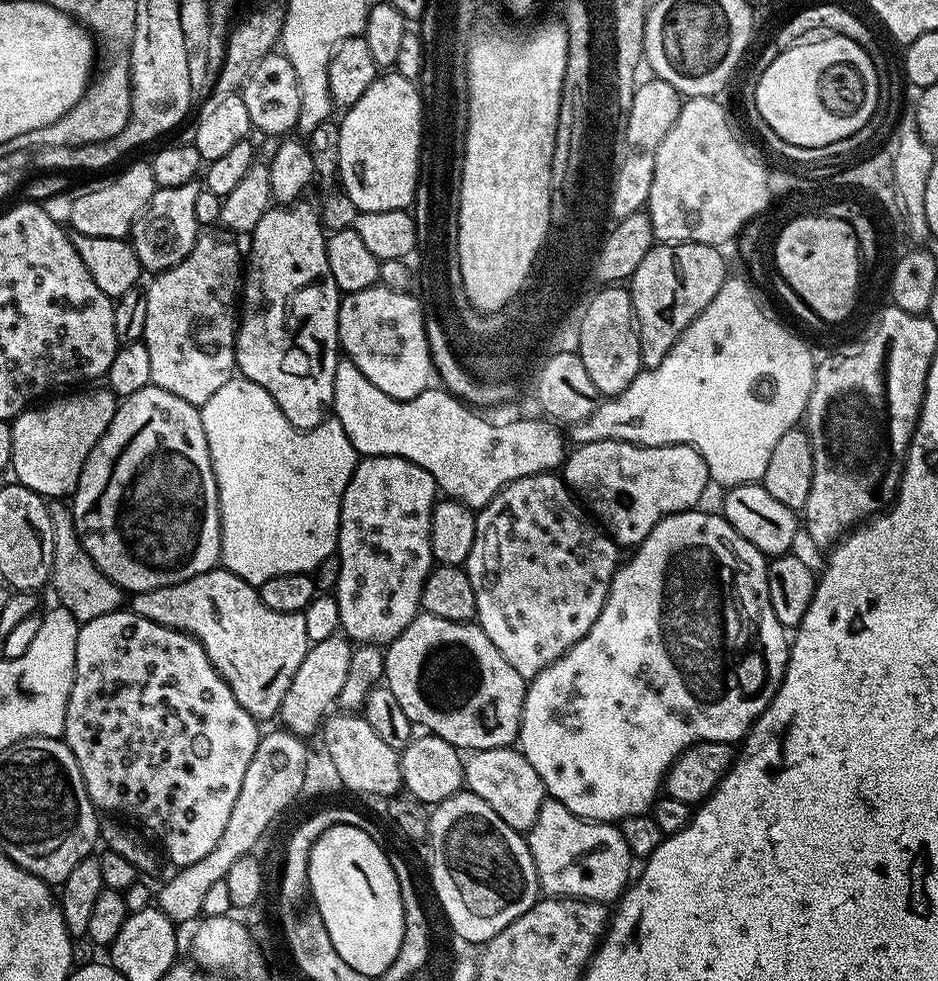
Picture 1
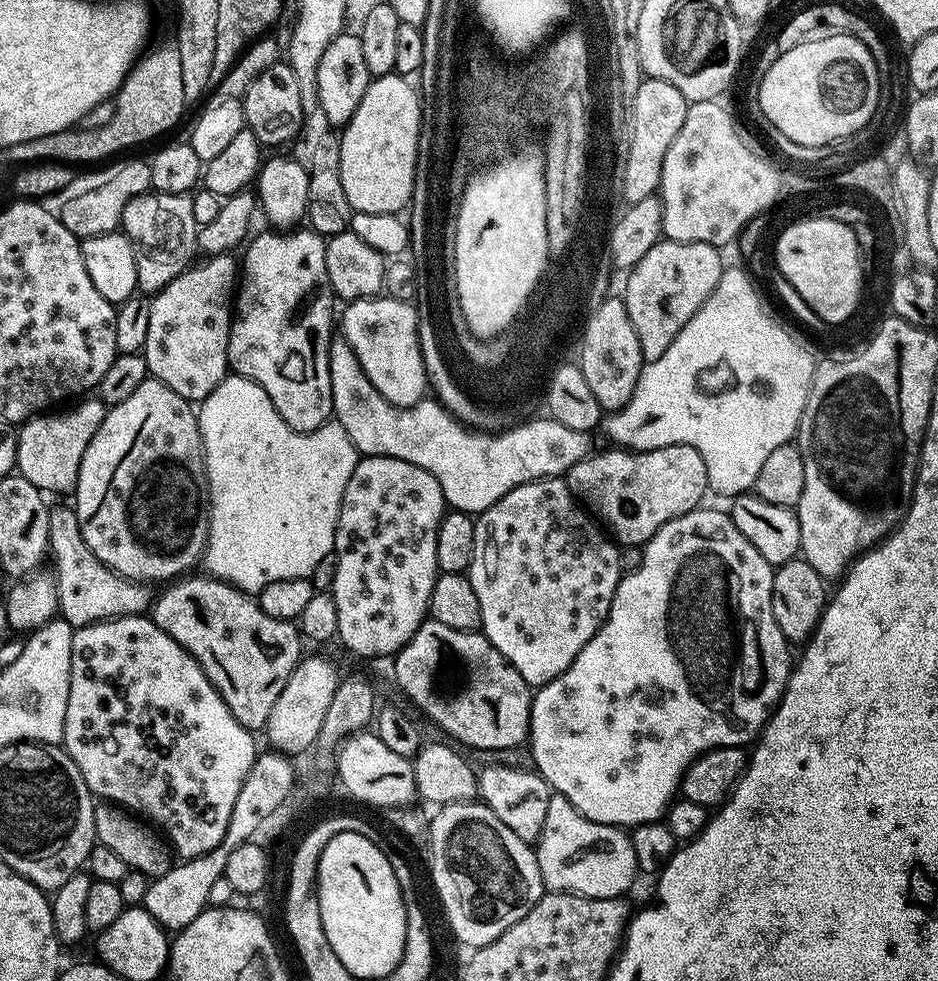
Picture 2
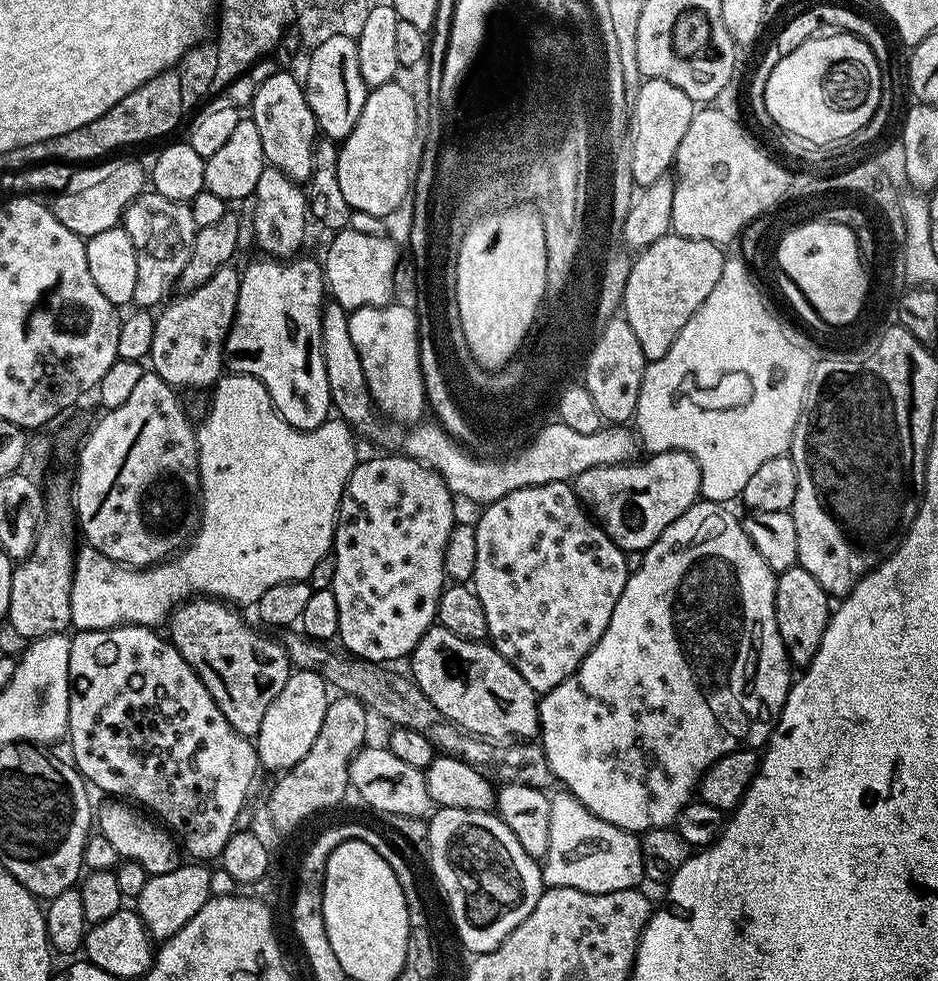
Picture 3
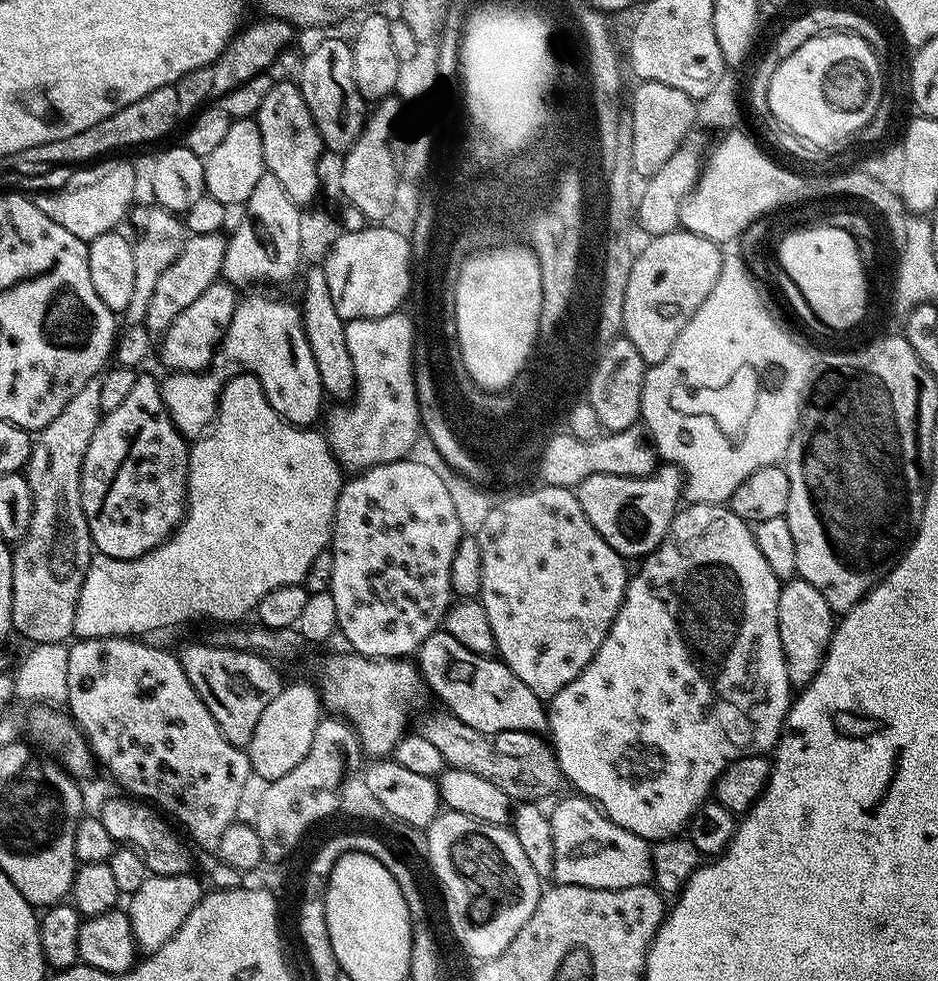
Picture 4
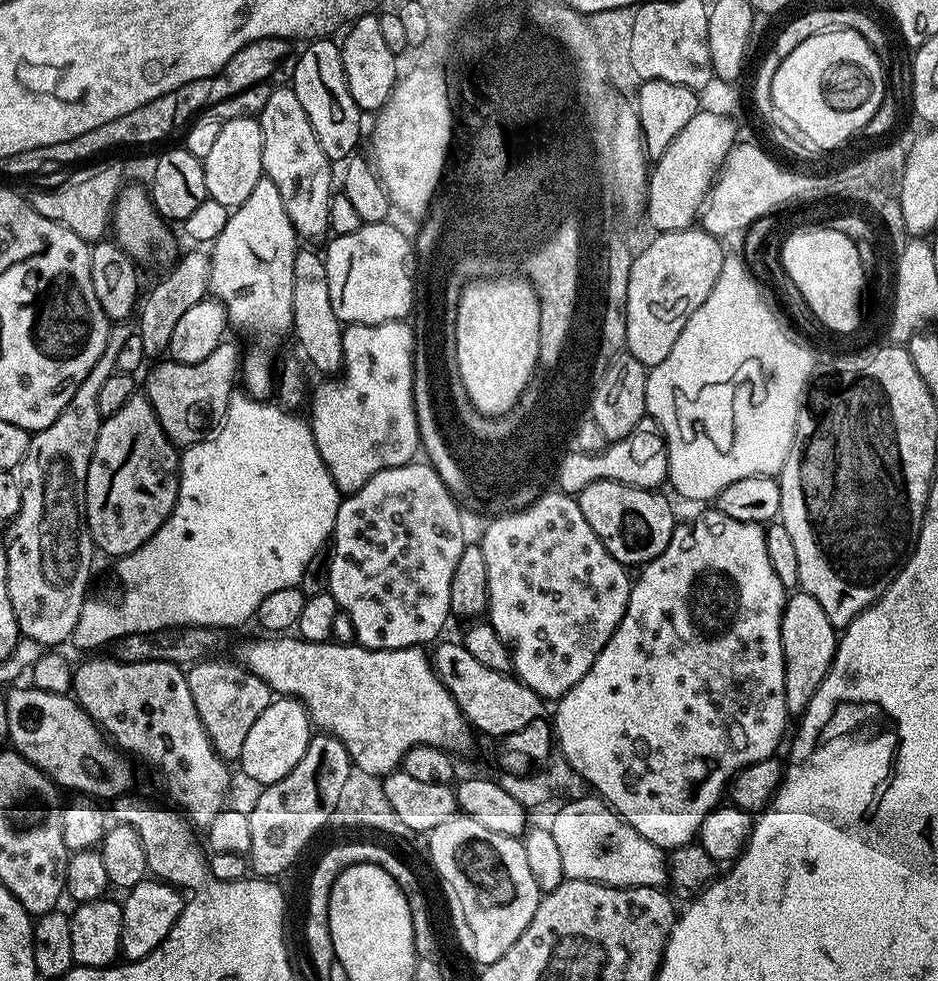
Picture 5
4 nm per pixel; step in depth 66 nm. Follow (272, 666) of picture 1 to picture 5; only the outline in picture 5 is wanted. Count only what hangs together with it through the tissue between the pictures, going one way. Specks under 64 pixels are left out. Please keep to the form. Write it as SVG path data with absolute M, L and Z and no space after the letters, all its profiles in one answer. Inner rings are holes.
M205 658L191 665L186 675L194 706L198 710L198 718L202 718L202 726L214 750L223 760L236 762L242 754L246 733L250 731L250 726L254 726L258 714L262 714L262 710L272 704L274 693L269 684L258 678L258 674L246 670L231 659L220 659Z

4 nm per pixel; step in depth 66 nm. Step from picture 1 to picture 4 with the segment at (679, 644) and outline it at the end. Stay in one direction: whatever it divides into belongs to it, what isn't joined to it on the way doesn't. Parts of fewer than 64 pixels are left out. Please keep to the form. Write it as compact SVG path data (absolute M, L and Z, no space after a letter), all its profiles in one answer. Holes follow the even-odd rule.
M693 504L681 507L672 519L666 538L651 554L643 557L640 569L635 569L629 579L628 589L622 606L598 650L598 654L557 696L547 705L547 731L552 732L552 744L556 761L565 781L573 784L579 795L595 802L604 815L615 824L641 836L643 840L655 842L669 840L671 836L683 833L688 819L713 795L716 780L738 758L762 756L775 749L780 733L788 719L790 701L794 689L788 682L786 658L782 654L782 642L778 638L778 598L782 581L766 566L762 550L758 550L756 533L748 521L738 518L731 507L724 504Z

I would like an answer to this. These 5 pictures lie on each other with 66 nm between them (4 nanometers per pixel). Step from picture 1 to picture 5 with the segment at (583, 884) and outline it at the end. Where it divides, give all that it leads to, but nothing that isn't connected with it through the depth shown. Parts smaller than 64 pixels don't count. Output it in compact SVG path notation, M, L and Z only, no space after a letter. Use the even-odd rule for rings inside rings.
M590 794L581 800L561 803L550 827L562 857L562 870L570 880L589 880L609 884L615 888L659 888L669 883L668 860L665 849L656 848L654 842L642 838L638 830L628 825L618 813L612 811L599 796Z

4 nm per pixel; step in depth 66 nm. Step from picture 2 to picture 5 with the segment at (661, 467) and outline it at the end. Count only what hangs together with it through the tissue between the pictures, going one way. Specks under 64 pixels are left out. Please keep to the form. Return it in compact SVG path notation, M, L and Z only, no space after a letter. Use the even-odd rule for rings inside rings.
M603 480L590 482L586 490L578 493L578 499L582 514L586 514L586 522L590 522L590 530L598 534L602 546L614 554L618 563L643 566L666 550L678 523L678 517L672 513L671 502L662 493L651 488L635 488L622 482Z

